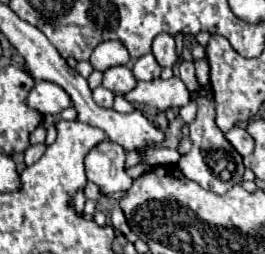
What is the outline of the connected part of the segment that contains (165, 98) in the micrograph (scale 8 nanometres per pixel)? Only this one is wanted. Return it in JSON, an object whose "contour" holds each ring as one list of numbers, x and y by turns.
{"contour":[[176,76,170,80,156,78,152,82,138,82,138,86,126,94,126,98,146,116,154,116,168,108,182,108,190,102,190,92]]}

